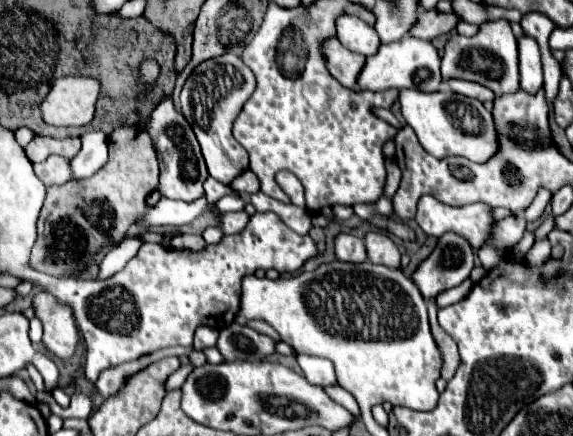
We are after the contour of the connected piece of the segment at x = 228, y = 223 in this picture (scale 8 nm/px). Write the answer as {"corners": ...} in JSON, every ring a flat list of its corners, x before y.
{"corners":[[228,212,223,214,221,230,224,235,232,235,246,228,250,216,246,212]]}

